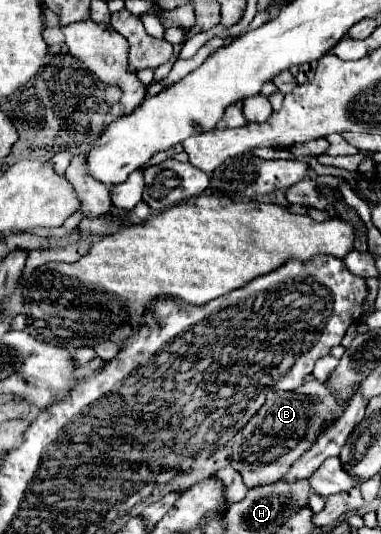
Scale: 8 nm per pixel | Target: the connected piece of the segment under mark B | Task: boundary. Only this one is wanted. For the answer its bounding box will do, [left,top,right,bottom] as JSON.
[232,380,342,488]

